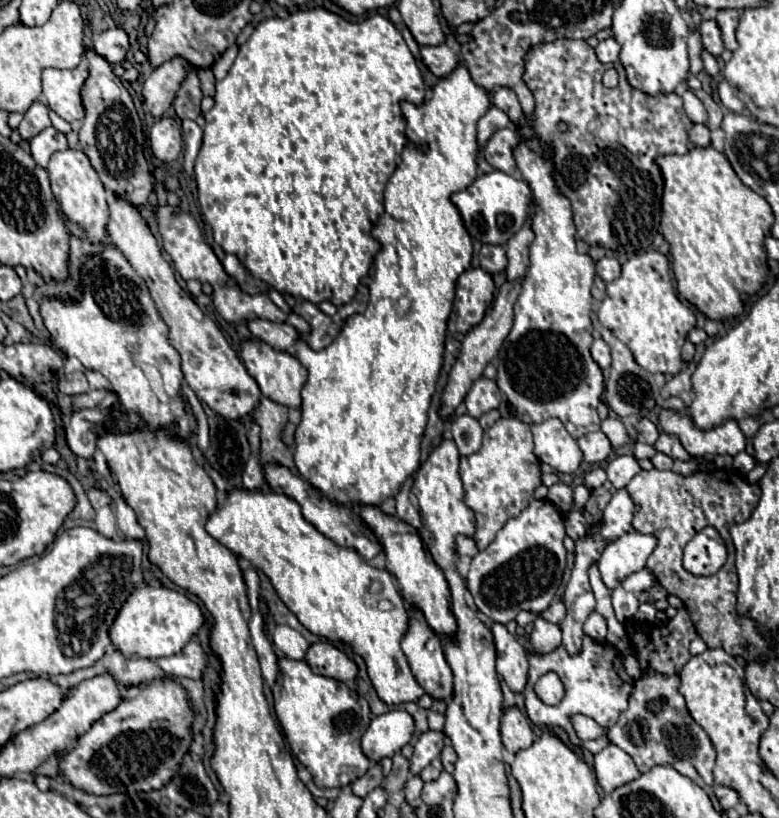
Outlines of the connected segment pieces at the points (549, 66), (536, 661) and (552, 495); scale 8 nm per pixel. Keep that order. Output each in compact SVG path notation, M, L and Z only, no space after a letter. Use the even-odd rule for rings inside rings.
M555 39L551 43L539 43L537 47L529 47L529 51L525 53L525 71L523 71L523 81L525 85L529 87L529 91L533 93L535 97L535 113L533 113L533 119L535 119L535 129L537 129L537 137L541 139L541 143L545 143L545 155L551 157L551 163L553 163L553 179L557 183L557 189L561 195L565 195L571 203L571 213L573 213L573 223L575 223L575 239L581 239L585 241L587 245L599 245L603 249L611 249L619 255L635 255L635 253L641 253L641 251L647 251L651 249L653 245L653 237L659 233L659 221L661 221L661 195L663 195L663 179L661 179L661 169L657 167L657 157L661 155L671 155L671 153L679 153L683 155L685 151L691 151L695 145L691 143L689 139L689 127L693 127L693 121L685 115L685 109L683 109L683 101L679 95L671 93L671 95L657 95L657 97L651 97L647 93L641 93L641 91L635 91L627 79L625 79L625 71L621 67L621 63L615 63L615 71L619 73L619 83L615 89L607 89L603 83L601 83L601 77L603 73L607 71L607 65L603 65L597 57L595 57L595 51L593 47L587 45L587 41L575 41L575 39ZM609 119L615 119L619 129L617 129L617 141L609 141L607 137L603 137L601 129L603 125L609 121Z
M585 635L583 647L581 647L581 651L577 655L569 655L563 645L559 645L551 653L529 653L529 677L527 677L527 687L523 691L525 709L527 709L527 715L533 721L533 725L537 725L539 729L561 727L561 729L565 729L565 733L569 735L569 741L573 745L579 745L579 747L583 747L583 749L587 749L587 751L591 751L595 755L595 753L599 753L601 749L605 749L609 745L609 739L603 735L603 737L597 737L595 741L581 741L577 737L573 725L571 725L571 715L577 715L577 713L589 715L601 727L611 727L613 723L617 723L619 713L625 711L627 699L629 699L631 691L633 691L633 683L635 681L625 671L623 655L613 645L609 645L607 641L605 643L593 643L593 639L589 639ZM547 671L555 671L561 677L561 681L565 685L565 697L561 699L559 705L539 703L539 707L537 707L535 699L539 698L533 691L533 685Z
M555 483L549 487L547 499L561 511L561 513L569 513L571 501L573 501L573 491L565 485L565 483Z

